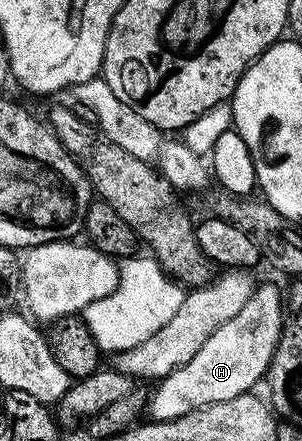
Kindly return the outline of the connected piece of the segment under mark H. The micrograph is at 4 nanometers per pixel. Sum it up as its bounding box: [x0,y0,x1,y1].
[147,283,285,421]

